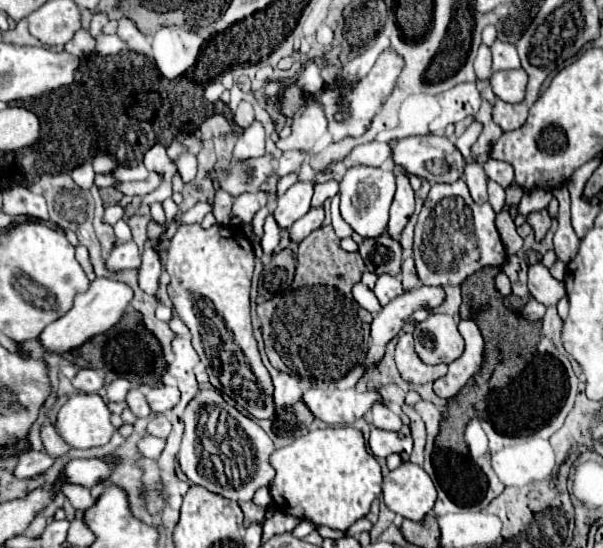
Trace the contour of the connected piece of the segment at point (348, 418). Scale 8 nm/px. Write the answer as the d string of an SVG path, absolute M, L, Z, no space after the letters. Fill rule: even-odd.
M314 384L303 394L315 418L327 424L353 424L371 410L373 400L379 400L379 394L357 392L357 388L339 390L335 384Z

